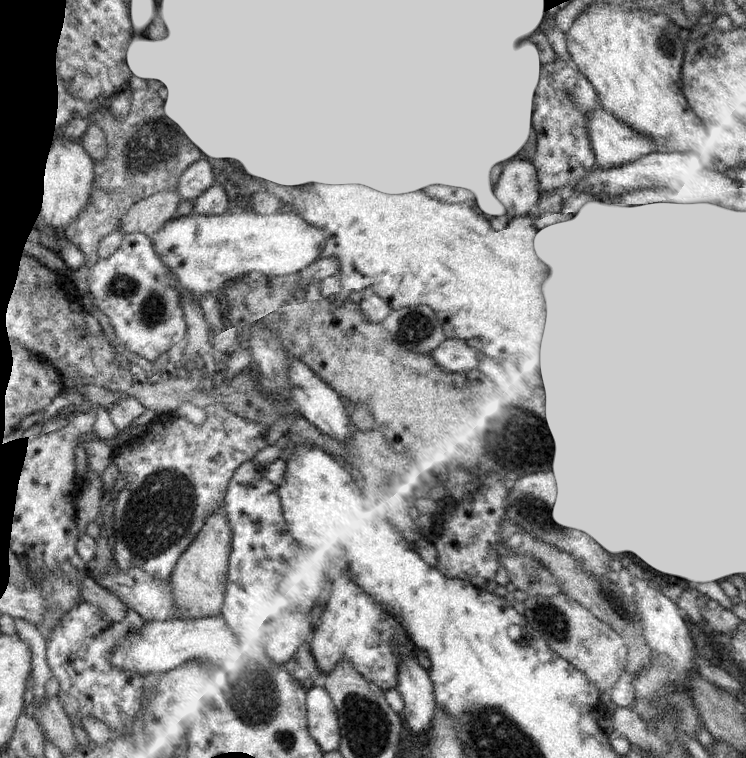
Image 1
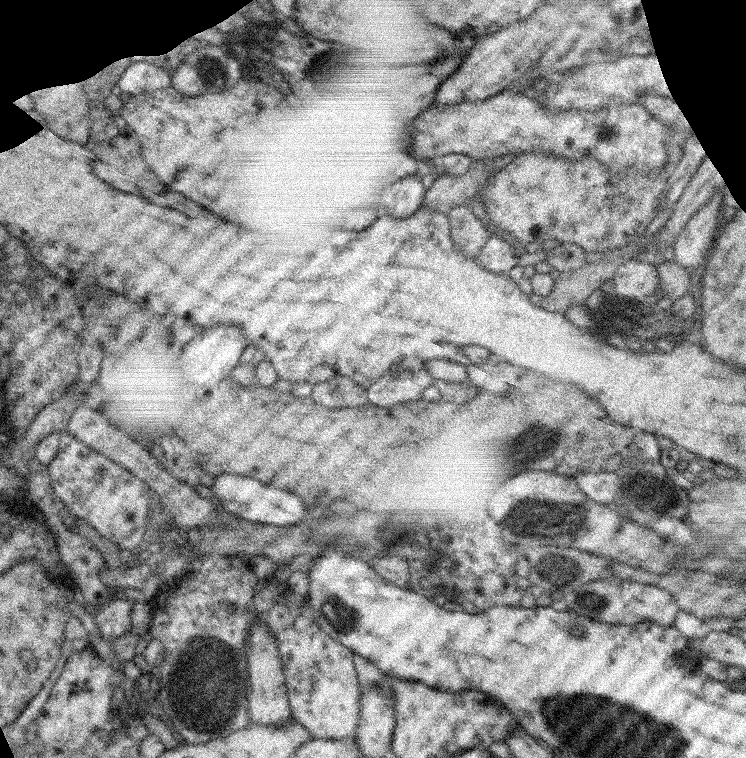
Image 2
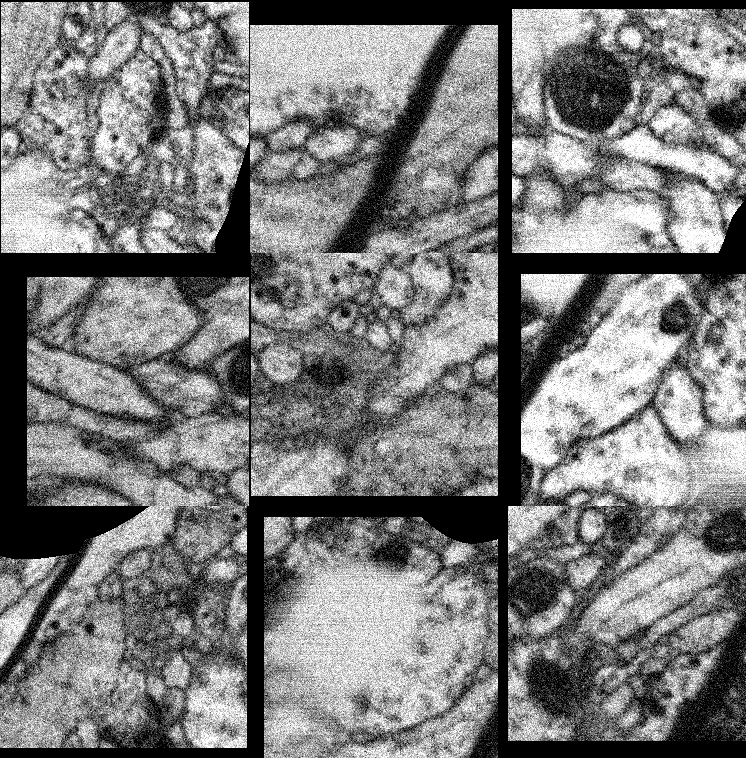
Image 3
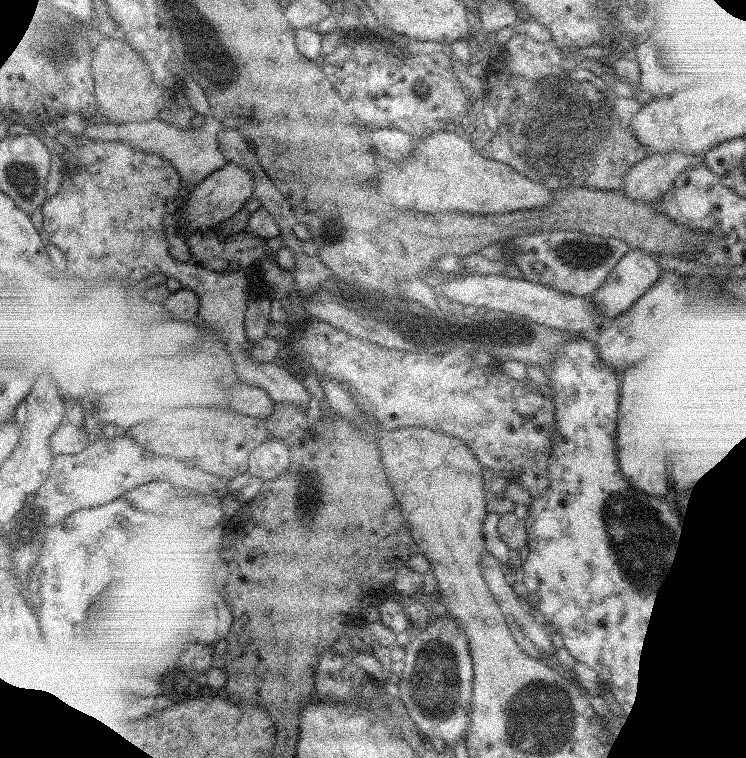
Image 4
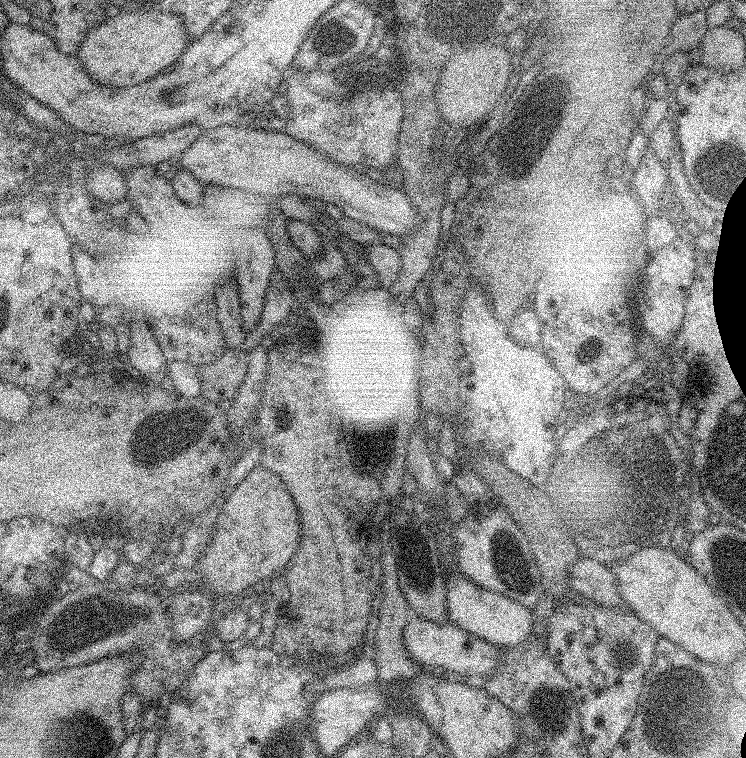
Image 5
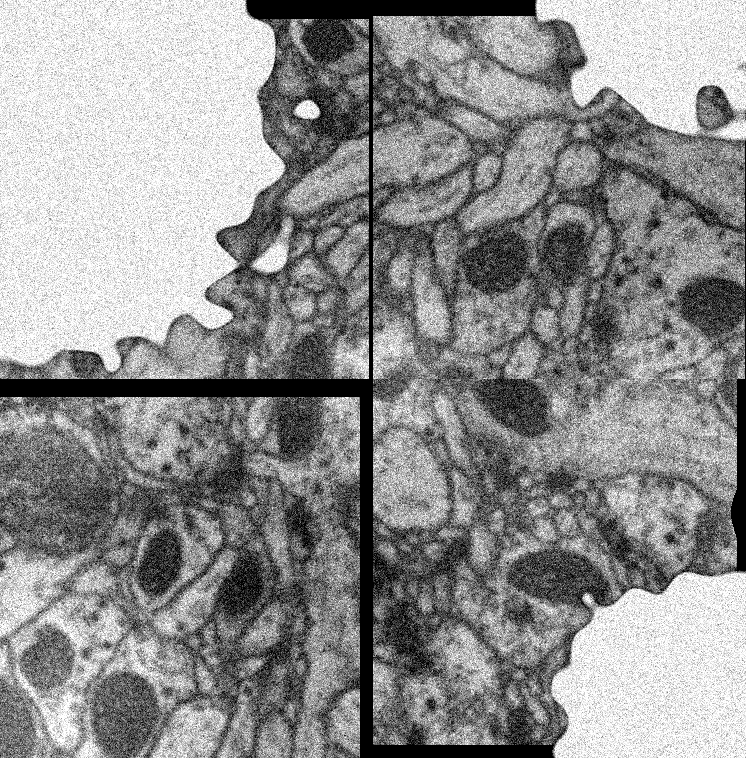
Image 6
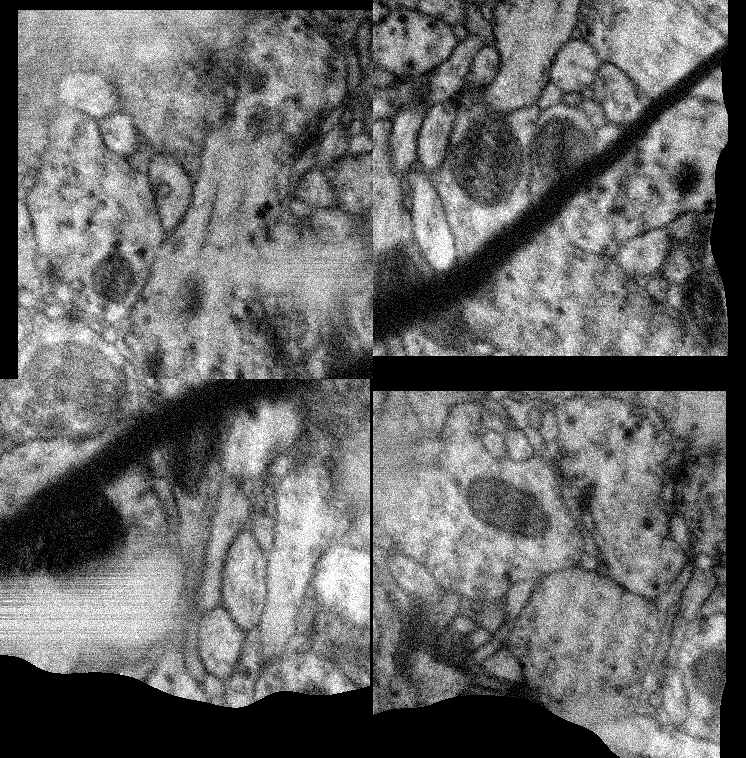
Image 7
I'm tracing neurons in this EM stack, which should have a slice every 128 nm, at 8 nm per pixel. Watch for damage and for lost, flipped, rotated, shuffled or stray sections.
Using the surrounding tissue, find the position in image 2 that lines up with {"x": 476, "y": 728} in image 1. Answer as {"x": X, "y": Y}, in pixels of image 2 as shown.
{"x": 580, "y": 734}

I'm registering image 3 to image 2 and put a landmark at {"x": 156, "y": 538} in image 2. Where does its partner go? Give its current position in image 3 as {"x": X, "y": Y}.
{"x": 83, "y": 171}

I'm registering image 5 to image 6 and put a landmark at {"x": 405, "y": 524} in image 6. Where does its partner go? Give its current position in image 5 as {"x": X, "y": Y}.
{"x": 266, "y": 559}

